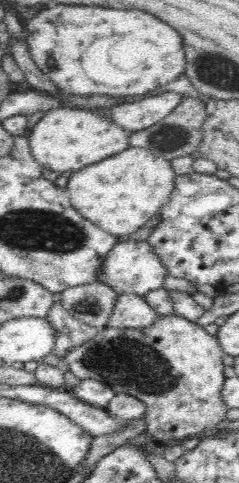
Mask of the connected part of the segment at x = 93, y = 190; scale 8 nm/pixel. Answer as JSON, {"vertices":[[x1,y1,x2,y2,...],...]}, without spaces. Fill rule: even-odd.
{"vertices":[[130,146,72,172,65,190,72,206,85,219,119,238,136,232,168,204,176,176,168,159,156,156,148,149]]}

